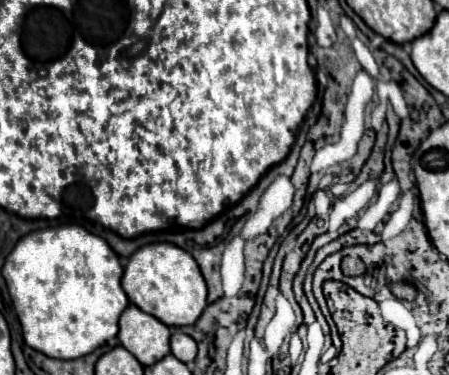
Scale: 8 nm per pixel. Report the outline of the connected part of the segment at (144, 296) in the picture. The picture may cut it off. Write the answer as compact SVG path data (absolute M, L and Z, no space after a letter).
M150 243L130 255L122 275L130 303L154 315L168 327L192 325L206 307L206 283L194 257L174 243Z

